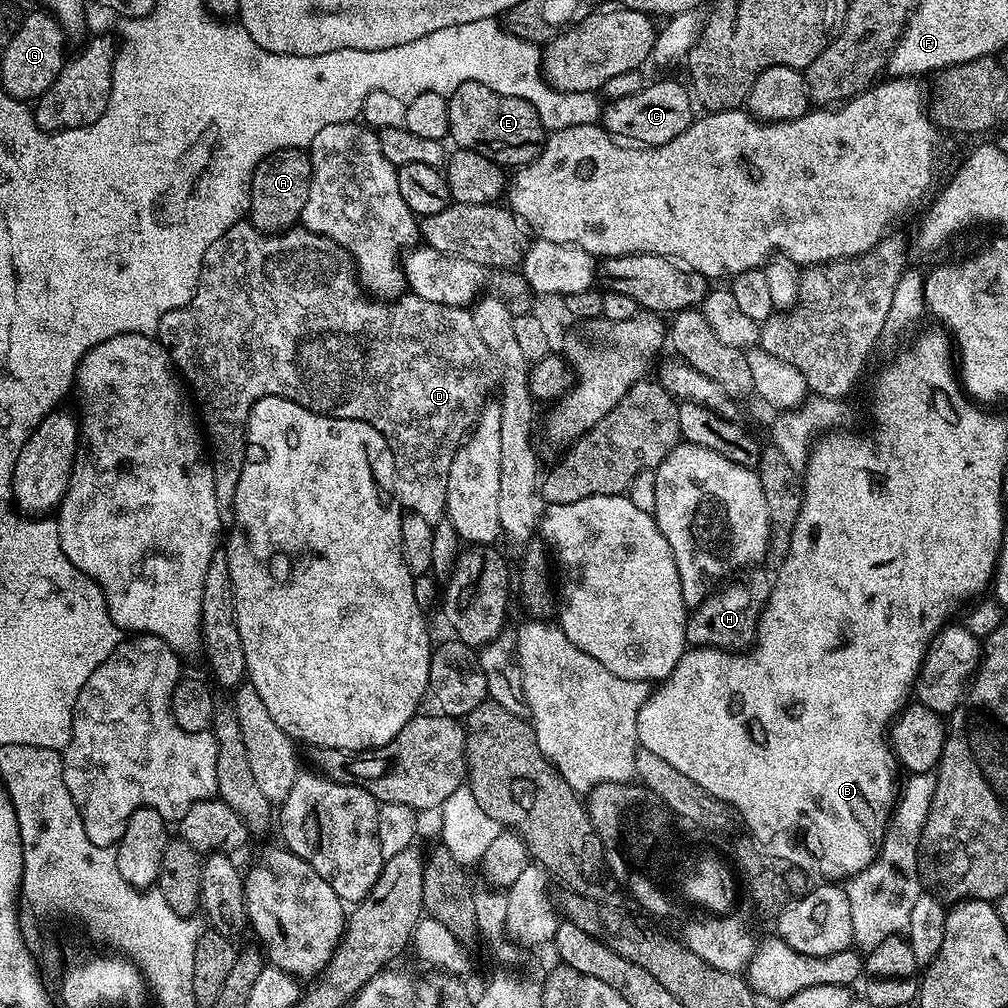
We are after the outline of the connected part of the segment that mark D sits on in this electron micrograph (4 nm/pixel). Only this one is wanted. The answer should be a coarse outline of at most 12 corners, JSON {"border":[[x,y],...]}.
{"border":[[240,219],[158,339],[221,525],[281,396],[388,440],[445,519],[500,384],[467,307],[366,294],[345,248]]}

